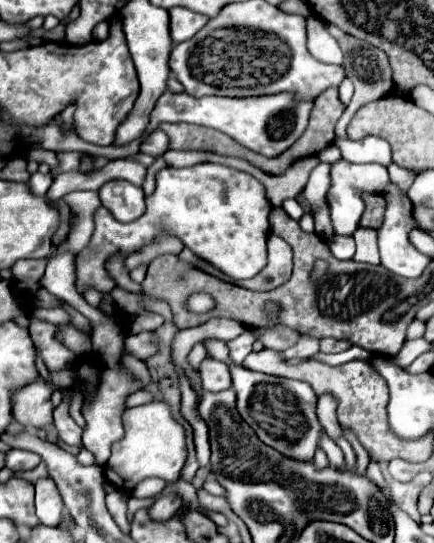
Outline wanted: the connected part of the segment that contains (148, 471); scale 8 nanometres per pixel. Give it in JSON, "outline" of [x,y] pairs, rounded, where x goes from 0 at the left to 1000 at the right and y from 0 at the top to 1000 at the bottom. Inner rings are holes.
{"outline":[[[380,738],[339,742],[325,750],[302,750],[288,757],[288,805],[256,823],[256,845],[242,856],[242,882],[265,893],[265,901],[306,904],[320,886],[339,878],[366,878],[385,890],[403,890],[417,875],[417,864],[431,845],[431,820],[426,820],[426,786],[399,772],[394,753]]]}

